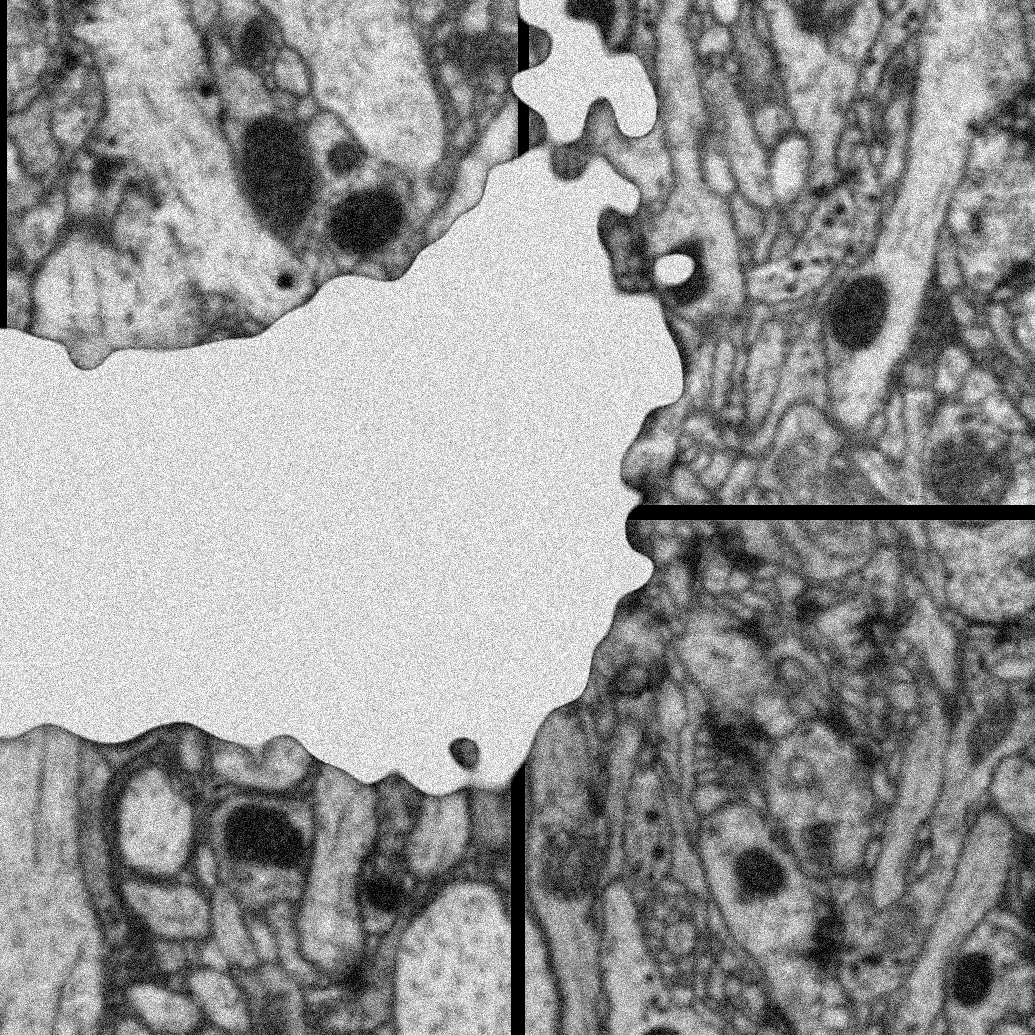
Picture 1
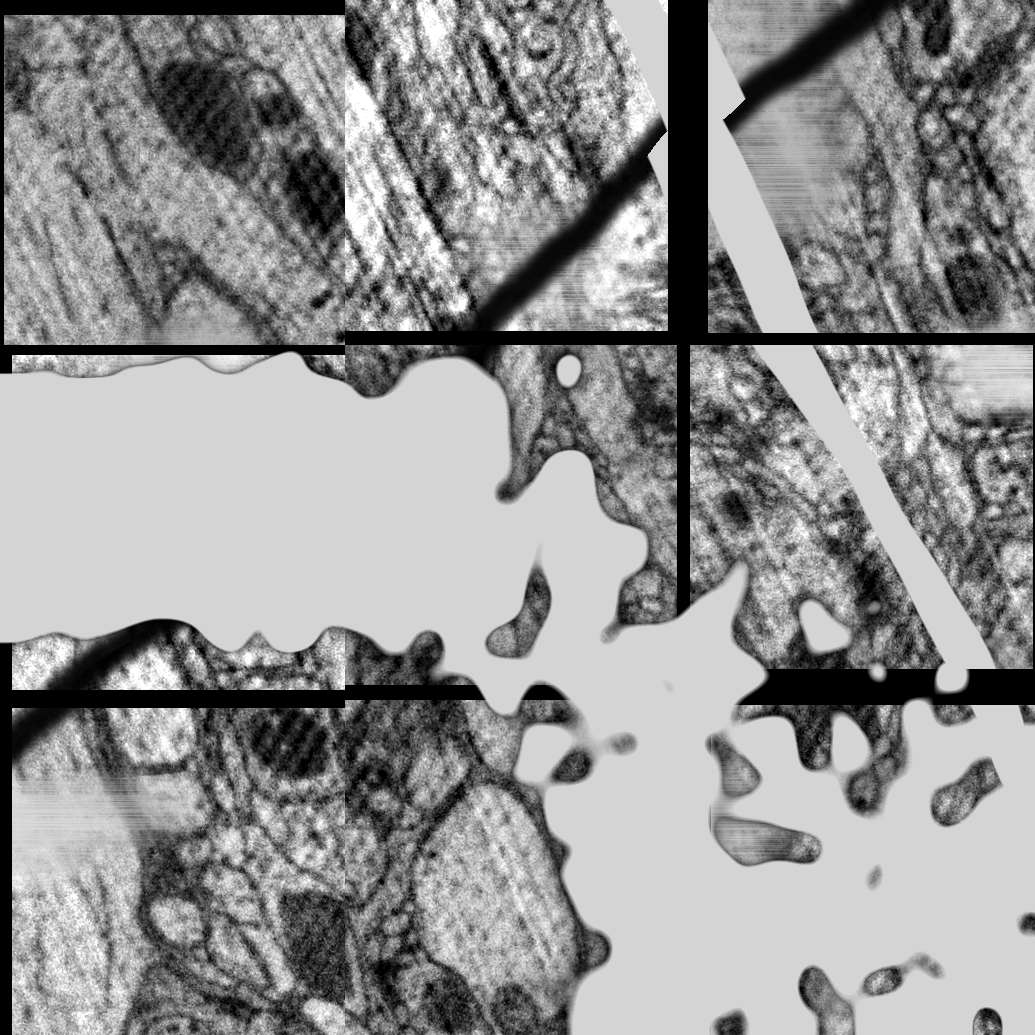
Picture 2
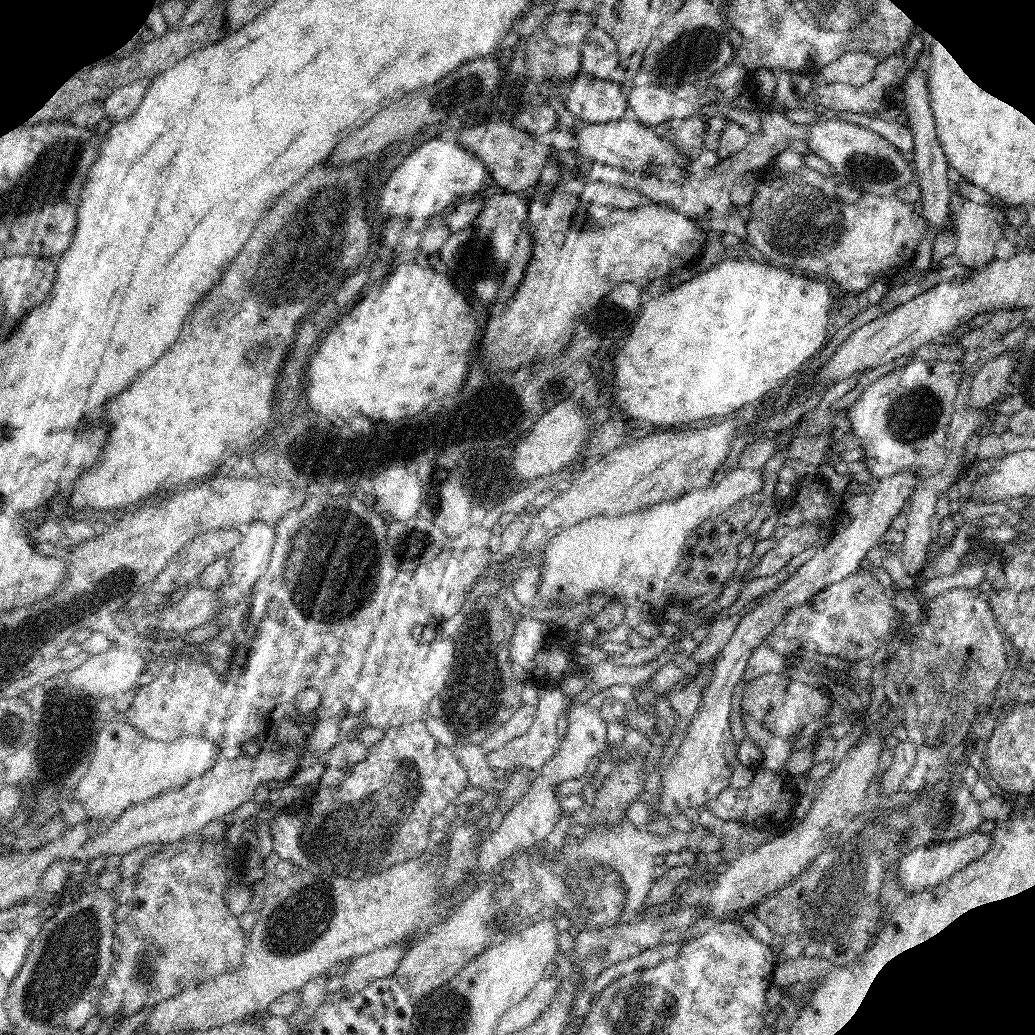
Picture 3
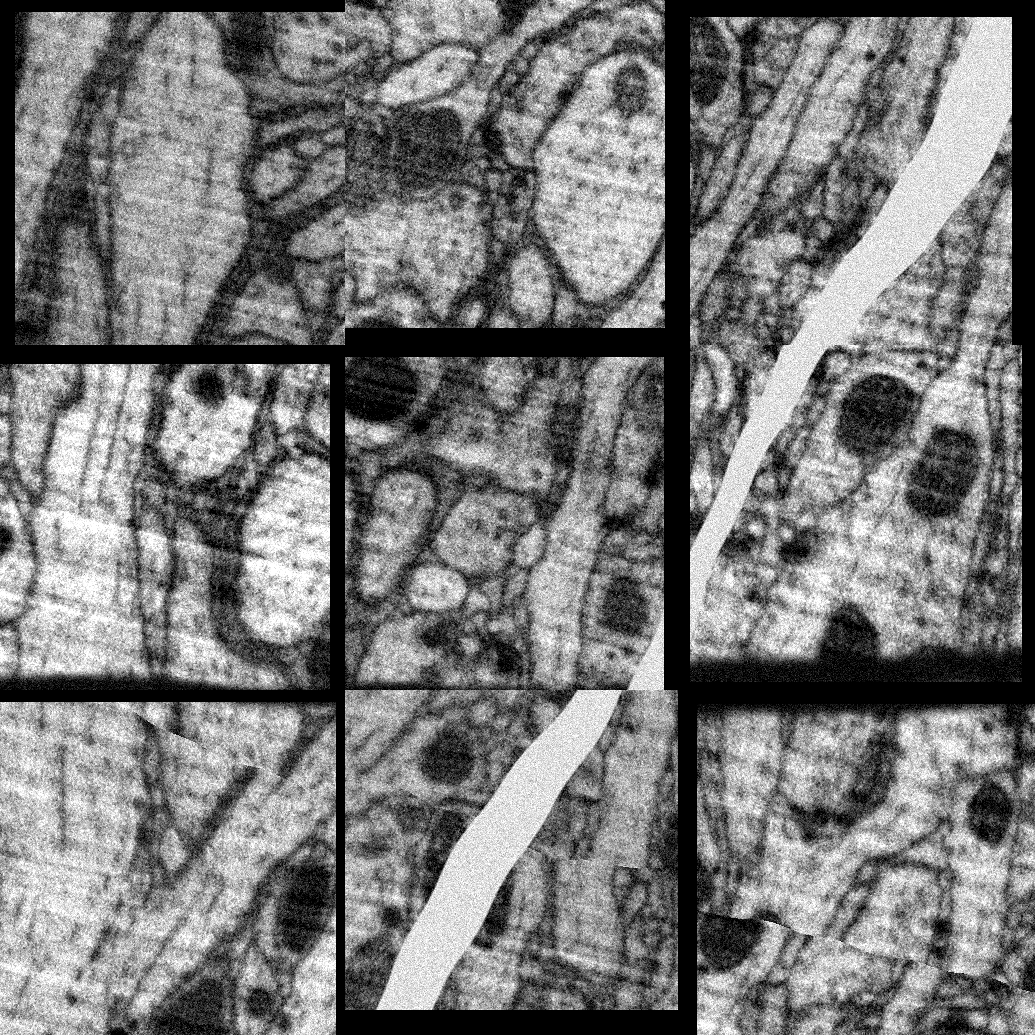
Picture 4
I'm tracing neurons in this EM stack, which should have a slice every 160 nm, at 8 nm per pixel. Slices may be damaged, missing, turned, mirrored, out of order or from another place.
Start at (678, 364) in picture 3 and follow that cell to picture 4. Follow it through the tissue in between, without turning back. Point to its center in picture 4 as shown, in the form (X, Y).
(611, 170)

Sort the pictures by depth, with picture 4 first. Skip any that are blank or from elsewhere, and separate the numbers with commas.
4, 2, 1, 3

